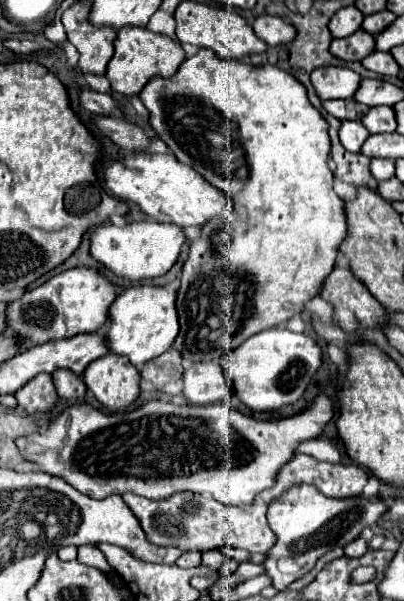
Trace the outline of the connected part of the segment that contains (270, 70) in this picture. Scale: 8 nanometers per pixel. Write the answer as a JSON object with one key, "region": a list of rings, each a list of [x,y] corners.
{"region":[[[201,48],[195,56],[185,58],[175,76],[171,80],[151,80],[143,92],[139,92],[141,102],[149,110],[149,124],[157,132],[157,136],[167,144],[167,148],[173,152],[173,156],[189,164],[193,170],[197,170],[205,180],[209,180],[213,186],[221,188],[229,200],[233,202],[233,218],[215,218],[209,224],[201,228],[201,238],[191,242],[189,246],[189,258],[183,266],[181,276],[181,288],[177,294],[177,312],[179,312],[179,334],[175,338],[173,348],[179,348],[183,360],[189,362],[207,362],[207,360],[221,360],[221,356],[227,354],[227,350],[235,350],[241,342],[245,342],[249,336],[271,328],[275,324],[285,324],[291,316],[301,314],[305,302],[315,298],[325,282],[325,278],[333,272],[335,258],[339,254],[339,246],[347,236],[347,216],[345,216],[345,204],[333,190],[333,172],[329,170],[329,152],[331,142],[327,136],[327,120],[311,106],[307,100],[307,90],[295,76],[287,74],[285,70],[279,70],[277,66],[253,66],[241,60],[219,60],[215,52],[209,48]]]}

